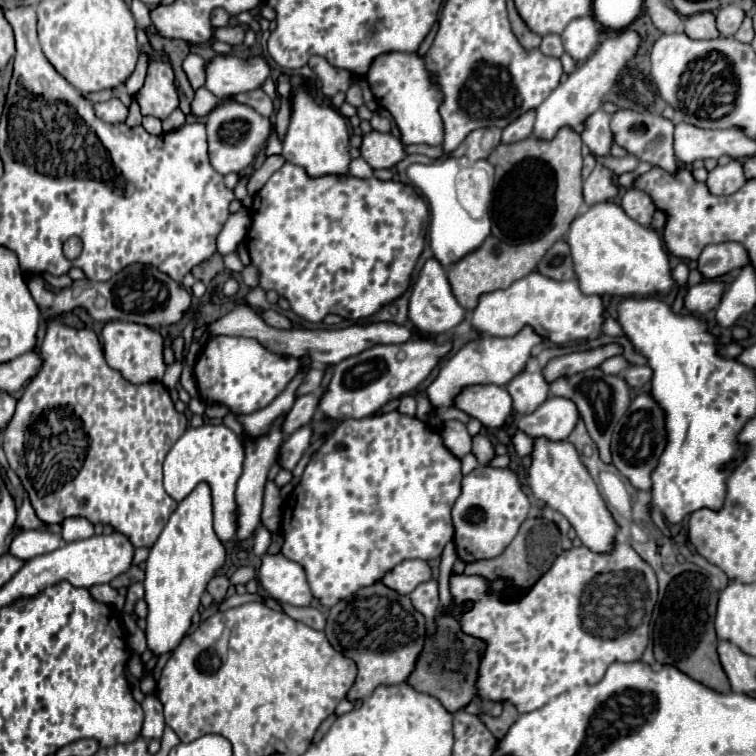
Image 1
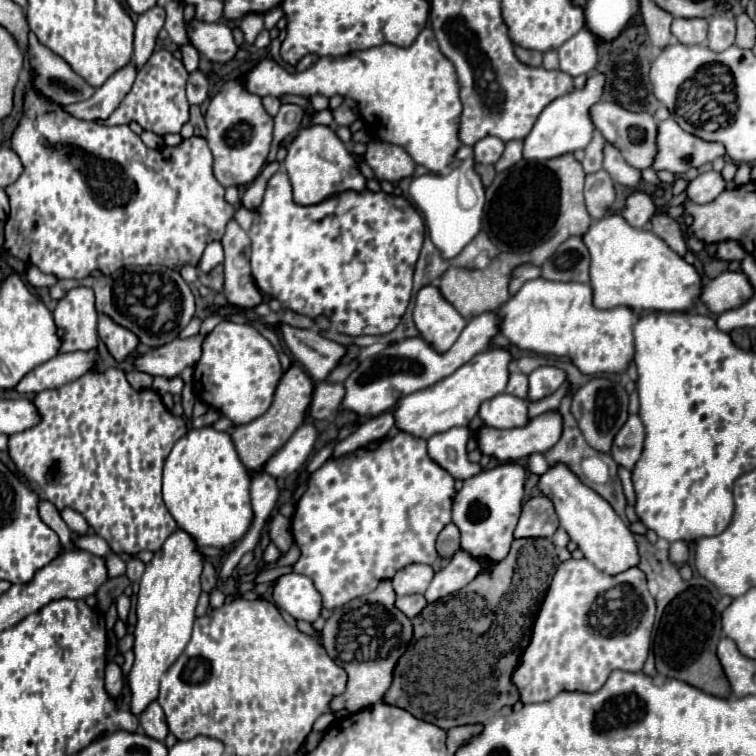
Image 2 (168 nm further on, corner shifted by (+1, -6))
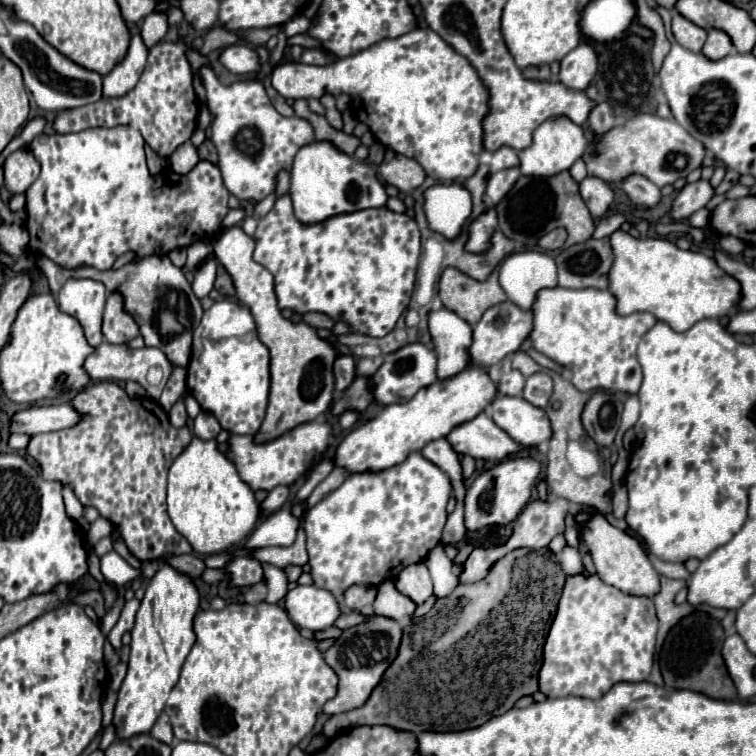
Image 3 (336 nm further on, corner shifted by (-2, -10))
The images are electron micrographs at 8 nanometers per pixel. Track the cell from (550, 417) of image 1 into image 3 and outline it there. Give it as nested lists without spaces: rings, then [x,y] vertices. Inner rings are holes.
[[[480,413],[476,419],[456,427],[446,439],[460,455],[470,455],[474,459],[494,463],[524,449],[504,429],[492,423],[492,419],[486,413]]]

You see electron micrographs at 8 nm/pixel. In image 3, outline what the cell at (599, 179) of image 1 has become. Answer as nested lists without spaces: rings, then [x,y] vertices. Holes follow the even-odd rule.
[[[586,177],[580,183],[580,195],[582,195],[584,203],[588,205],[592,217],[596,217],[596,219],[600,219],[614,201],[614,191],[612,191],[610,183],[606,183],[600,177]]]

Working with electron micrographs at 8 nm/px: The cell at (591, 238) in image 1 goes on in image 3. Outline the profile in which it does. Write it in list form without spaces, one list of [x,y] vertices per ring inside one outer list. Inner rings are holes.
[[[618,229],[610,235],[614,263],[608,273],[608,289],[616,297],[616,313],[630,315],[648,311],[666,321],[674,331],[686,331],[694,323],[710,317],[728,315],[740,299],[740,285],[706,255],[682,251],[660,237],[632,237]]]

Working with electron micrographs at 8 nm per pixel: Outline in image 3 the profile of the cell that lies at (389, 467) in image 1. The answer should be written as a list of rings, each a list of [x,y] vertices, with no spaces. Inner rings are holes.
[[[418,451],[410,453],[404,463],[382,471],[350,473],[338,489],[334,489],[322,501],[310,507],[304,521],[308,565],[314,585],[330,591],[338,599],[338,603],[342,603],[348,587],[378,587],[380,583],[392,579],[396,569],[422,563],[426,555],[440,543],[442,529],[448,519],[446,503],[450,499],[450,493],[452,483],[448,475],[444,475],[444,471],[424,459],[424,455]]]

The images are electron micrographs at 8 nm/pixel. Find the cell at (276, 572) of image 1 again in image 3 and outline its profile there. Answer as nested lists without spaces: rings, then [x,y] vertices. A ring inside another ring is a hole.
[[[296,585],[290,589],[284,597],[284,607],[298,627],[310,631],[330,627],[340,615],[334,595],[314,585]]]

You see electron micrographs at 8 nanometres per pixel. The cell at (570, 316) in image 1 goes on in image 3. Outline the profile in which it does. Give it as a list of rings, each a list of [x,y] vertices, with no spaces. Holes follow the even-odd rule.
[[[594,287],[586,289],[540,289],[536,293],[534,305],[532,305],[532,331],[530,341],[532,347],[546,357],[554,359],[558,365],[572,369],[572,383],[580,391],[624,391],[624,393],[636,393],[642,383],[642,369],[636,359],[636,347],[644,333],[652,329],[656,323],[656,317],[652,313],[632,313],[632,315],[616,315],[614,313],[616,299],[612,299],[610,291],[600,291]]]

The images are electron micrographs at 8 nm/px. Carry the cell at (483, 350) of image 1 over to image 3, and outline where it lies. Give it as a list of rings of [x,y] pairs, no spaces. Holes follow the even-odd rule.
[[[470,365],[470,367],[466,367],[464,371],[460,371],[454,377],[440,379],[440,381],[432,383],[430,387],[420,389],[412,399],[408,399],[404,403],[394,403],[394,405],[384,407],[384,411],[378,417],[374,417],[366,425],[360,425],[358,429],[350,431],[336,449],[336,455],[334,455],[336,465],[346,467],[350,473],[380,471],[380,469],[388,469],[392,465],[398,465],[408,457],[410,451],[420,451],[426,443],[430,443],[434,439],[440,439],[440,437],[446,437],[452,429],[460,427],[466,421],[472,421],[476,415],[480,415],[492,403],[496,393],[498,393],[498,387],[490,379],[488,371],[484,367],[480,367],[480,365]]]

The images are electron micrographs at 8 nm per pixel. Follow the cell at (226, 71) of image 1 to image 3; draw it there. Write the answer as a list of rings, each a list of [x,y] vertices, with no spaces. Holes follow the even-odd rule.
[[[418,27],[398,39],[382,39],[380,43],[344,57],[336,59],[328,65],[304,65],[304,63],[280,63],[272,71],[272,87],[284,99],[320,99],[328,95],[350,95],[354,115],[366,121],[376,141],[380,141],[386,149],[392,149],[400,155],[408,155],[416,159],[428,177],[440,183],[452,183],[456,179],[466,179],[474,175],[478,167],[478,157],[482,153],[482,131],[480,119],[486,115],[486,99],[488,93],[480,83],[476,71],[472,71],[470,63],[452,51],[448,43],[444,43],[430,27]]]

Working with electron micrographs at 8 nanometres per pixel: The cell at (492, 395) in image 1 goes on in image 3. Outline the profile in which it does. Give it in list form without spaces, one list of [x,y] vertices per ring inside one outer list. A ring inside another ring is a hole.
[[[498,395],[492,401],[488,415],[500,429],[504,429],[524,447],[536,447],[552,435],[550,423],[544,417],[544,409],[534,407],[524,397]]]

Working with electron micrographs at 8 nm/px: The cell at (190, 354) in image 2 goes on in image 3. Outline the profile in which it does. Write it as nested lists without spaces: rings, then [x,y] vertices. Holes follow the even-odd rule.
[[[102,343],[100,349],[96,347],[94,353],[88,355],[88,359],[84,361],[84,369],[86,369],[86,373],[88,373],[88,377],[90,377],[92,383],[96,383],[96,381],[114,381],[114,379],[118,379],[118,381],[136,381],[136,383],[140,383],[140,385],[146,389],[146,393],[148,393],[150,399],[158,401],[158,399],[160,399],[160,393],[162,393],[162,389],[164,389],[164,385],[166,385],[166,381],[170,379],[170,375],[172,375],[172,371],[174,371],[174,365],[170,363],[170,359],[168,359],[168,357],[164,355],[164,351],[160,351],[160,349],[152,349],[152,347],[130,349],[128,345]],[[152,367],[160,367],[162,373],[164,373],[164,377],[162,377],[162,381],[160,381],[158,385],[150,385],[148,379],[146,379],[146,373],[148,373],[148,369],[152,369]]]

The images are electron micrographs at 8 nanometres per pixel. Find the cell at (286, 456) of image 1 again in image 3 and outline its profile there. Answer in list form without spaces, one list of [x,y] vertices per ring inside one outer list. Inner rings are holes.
[[[312,421],[312,423],[302,423],[300,427],[294,427],[292,431],[284,433],[276,441],[268,441],[264,445],[256,445],[252,441],[252,435],[232,435],[230,445],[232,451],[228,453],[228,459],[234,461],[240,477],[244,483],[250,485],[250,489],[274,489],[276,485],[292,485],[296,483],[304,471],[308,469],[310,461],[326,451],[328,439],[330,439],[330,425],[324,421]]]

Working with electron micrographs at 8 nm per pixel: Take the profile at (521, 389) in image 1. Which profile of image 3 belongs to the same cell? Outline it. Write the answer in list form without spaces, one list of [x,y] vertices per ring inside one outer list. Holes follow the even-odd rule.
[[[512,369],[512,371],[508,371],[508,373],[502,375],[498,393],[500,393],[500,395],[512,395],[512,397],[522,395],[522,391],[524,391],[524,383],[526,383],[524,375],[522,375],[520,371]]]

